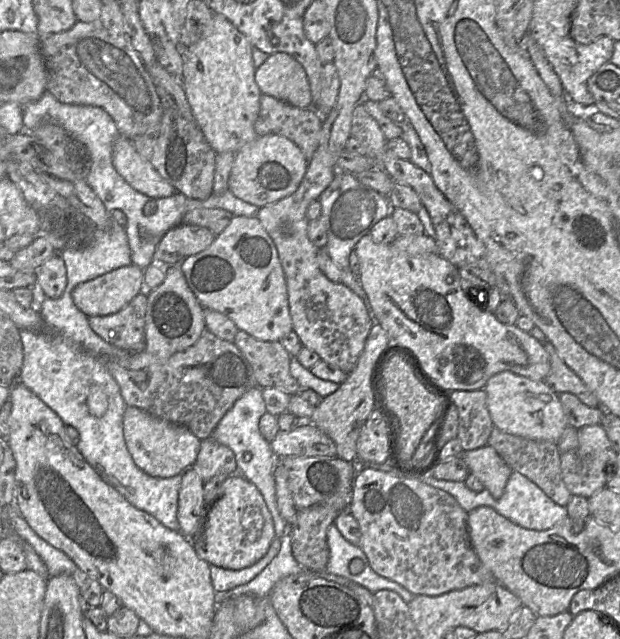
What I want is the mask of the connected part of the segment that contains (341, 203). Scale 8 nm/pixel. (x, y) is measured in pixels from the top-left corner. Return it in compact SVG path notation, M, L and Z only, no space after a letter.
M337 171L332 182L320 195L318 201L321 204L319 219L324 223L327 230L328 242L325 250L341 271L341 283L351 289L367 304L372 315L366 292L359 277L355 276L350 270L349 257L359 240L369 234L377 222L391 215L389 198L363 185L354 174Z

